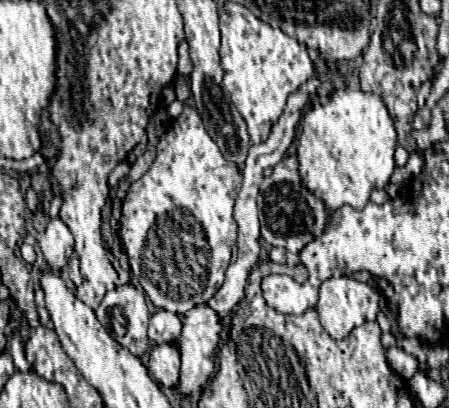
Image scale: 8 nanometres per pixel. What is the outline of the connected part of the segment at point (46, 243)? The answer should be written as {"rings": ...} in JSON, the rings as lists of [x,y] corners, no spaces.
{"rings":[[[60,217],[50,219],[50,223],[46,227],[46,233],[40,241],[40,249],[44,253],[46,263],[66,261],[64,255],[72,255],[74,237],[72,237],[72,231],[68,229],[68,225]]]}

